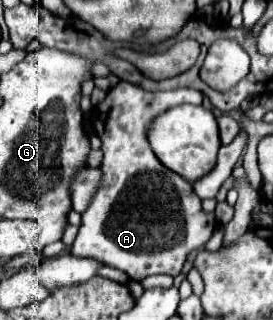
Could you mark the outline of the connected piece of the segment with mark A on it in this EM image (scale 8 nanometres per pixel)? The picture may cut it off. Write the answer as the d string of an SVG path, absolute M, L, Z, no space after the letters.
M121 81L115 89L109 91L107 99L95 109L99 111L99 137L103 141L103 185L93 197L89 209L83 213L83 223L79 227L79 235L71 245L71 253L77 257L93 257L109 267L115 267L129 275L133 281L143 281L149 275L171 275L177 277L183 269L187 255L195 249L201 249L217 229L215 215L209 215L201 207L201 199L193 193L191 185L177 177L177 173L169 171L161 161L157 161L149 141L147 127L157 113L165 113L165 109L181 103L201 105L203 95L195 89L175 89L175 91L145 91L133 83Z

